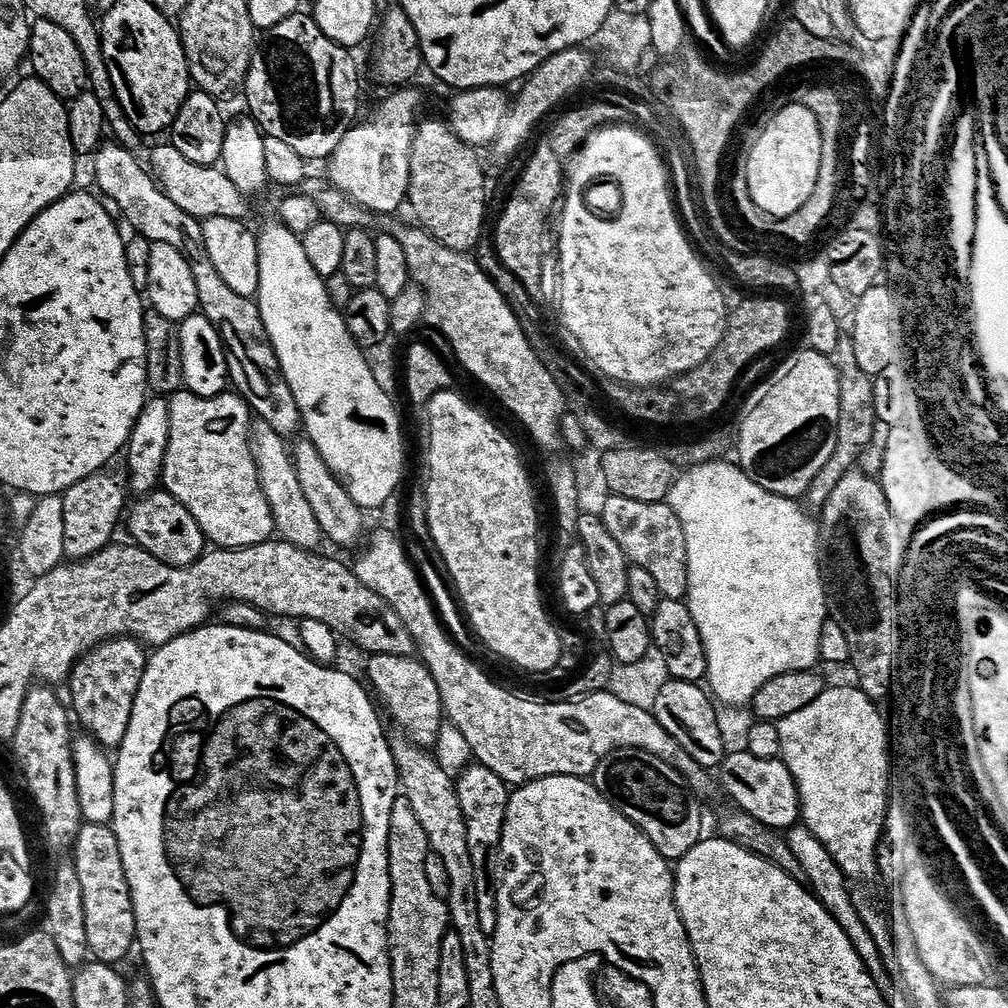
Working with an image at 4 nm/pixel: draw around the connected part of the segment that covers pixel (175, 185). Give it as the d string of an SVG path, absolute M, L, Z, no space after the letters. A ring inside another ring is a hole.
M175 143L160 144L152 152L151 171L165 194L186 214L195 216L197 220L227 220L247 221L249 197L243 196L227 174L219 167L196 165L176 149Z

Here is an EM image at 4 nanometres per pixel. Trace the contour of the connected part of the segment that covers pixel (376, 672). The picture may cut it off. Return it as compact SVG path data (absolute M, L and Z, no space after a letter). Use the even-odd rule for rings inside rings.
M405 654L402 656L377 656L377 655L373 655L371 657L372 660L369 662L368 664L368 676L370 679L372 679L372 688L371 691L373 693L375 693L374 691L377 692L378 695L380 695L380 700L379 703L382 705L383 708L383 704L384 703L384 708L386 711L389 712L390 715L392 715L392 720L394 723L397 724L398 727L401 728L402 731L405 732L406 735L409 736L410 739L412 739L413 741L411 742L413 745L419 746L422 749L425 750L432 750L434 749L433 747L436 744L436 739L439 738L440 736L440 723L445 723L446 717L444 714L444 704L443 702L440 701L440 691L438 690L438 686L436 685L436 683L434 682L434 678L432 677L432 675L430 674L430 670L428 669L428 667L425 666L425 664L423 664L419 659L413 658L414 660L411 660L411 658L413 658L411 655Z

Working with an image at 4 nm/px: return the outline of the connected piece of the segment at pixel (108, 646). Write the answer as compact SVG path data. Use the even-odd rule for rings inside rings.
M115 638L97 644L72 665L71 711L75 719L77 716L88 727L87 735L105 750L119 749L126 736L138 686L142 682L144 668L148 665L148 657L149 653L141 641Z

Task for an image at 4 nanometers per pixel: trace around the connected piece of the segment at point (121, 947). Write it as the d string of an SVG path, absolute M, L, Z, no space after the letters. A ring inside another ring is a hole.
M81 823L70 857L76 864L82 884L89 953L104 964L119 965L119 960L126 959L131 948L133 951L137 939L132 891L127 884L122 850L118 846L115 831L107 824Z

